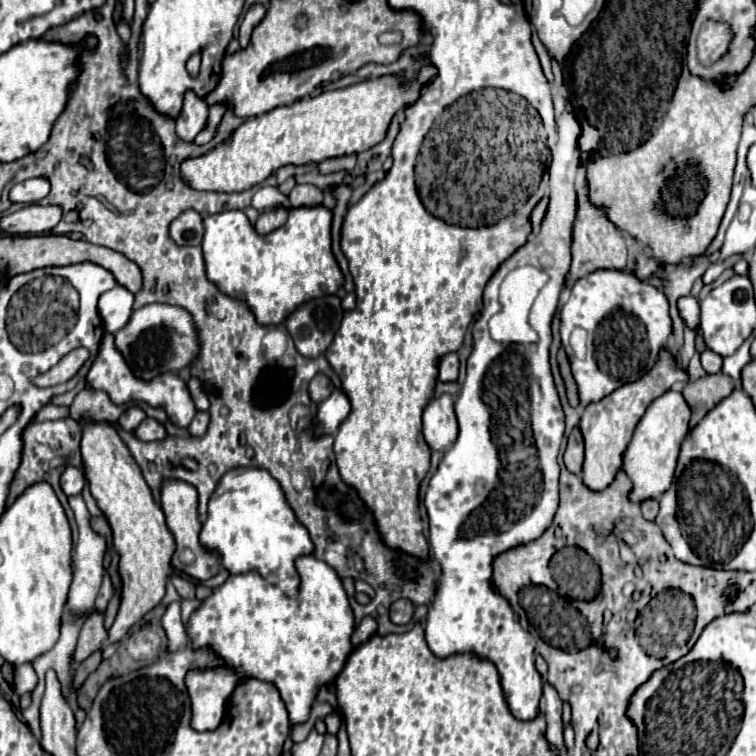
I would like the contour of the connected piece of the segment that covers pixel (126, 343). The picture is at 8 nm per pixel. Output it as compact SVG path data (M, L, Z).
M149 304L135 310L129 322L115 334L115 346L135 376L143 380L163 372L177 372L197 356L197 336L189 312L167 304Z

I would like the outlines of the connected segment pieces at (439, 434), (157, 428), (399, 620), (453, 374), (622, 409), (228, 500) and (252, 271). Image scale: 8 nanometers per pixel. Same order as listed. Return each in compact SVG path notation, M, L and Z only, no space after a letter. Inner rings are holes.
M451 394L433 398L423 410L423 436L431 450L445 452L457 440L457 416Z
M145 418L145 420L137 426L135 436L137 436L139 440L143 440L143 442L163 440L163 438L165 438L165 428L163 428L159 422L155 422L153 418Z
M405 598L393 602L391 608L389 608L391 622L393 622L393 624L407 624L407 622L411 620L411 616L413 616L413 610L415 610L413 602L409 602L409 600L405 600Z
M451 352L451 354L441 358L439 380L441 382L453 382L453 380L457 380L457 374L459 374L459 358L455 352Z
M663 350L659 354L659 362L653 366L651 372L641 376L637 382L617 388L613 394L605 396L601 402L589 404L585 408L579 428L585 438L583 482L589 490L601 492L613 482L613 478L617 476L617 470L621 470L621 466L623 466L623 454L631 442L633 430L639 424L639 420L643 418L649 404L655 398L659 398L661 394L665 394L675 382L683 382L683 380L687 380L687 372L677 370L675 364L671 362L671 354L667 350Z
M237 466L223 474L209 498L207 520L199 532L205 550L217 550L221 564L231 574L257 570L267 582L279 586L287 596L297 594L299 576L295 558L313 552L313 542L303 524L297 522L279 482L261 468Z
M323 206L289 210L289 220L267 236L259 236L253 230L243 210L229 210L223 214L207 216L203 260L209 282L213 282L223 294L245 302L261 326L279 326L281 322L285 322L285 318L289 318L289 314L293 314L293 310L297 310L297 306L325 294L335 294L343 284L343 274L331 252L331 210ZM219 238L251 238L251 246L219 246Z

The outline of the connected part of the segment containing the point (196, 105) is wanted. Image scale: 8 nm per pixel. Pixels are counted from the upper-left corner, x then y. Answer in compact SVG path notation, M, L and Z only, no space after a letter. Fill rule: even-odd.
M187 90L185 98L183 98L181 114L177 116L179 138L193 140L197 136L197 132L201 132L205 128L207 112L209 112L209 106L203 102L203 98L197 98L197 94L193 94L193 90Z

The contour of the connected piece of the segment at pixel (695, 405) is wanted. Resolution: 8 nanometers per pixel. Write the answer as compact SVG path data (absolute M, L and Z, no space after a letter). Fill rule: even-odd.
M707 374L695 382L689 382L683 388L683 398L687 400L687 404L693 412L691 430L693 430L693 426L697 426L697 422L701 422L701 418L709 410L713 410L733 390L735 390L735 382L725 374ZM719 376L723 376L723 378L719 378Z

